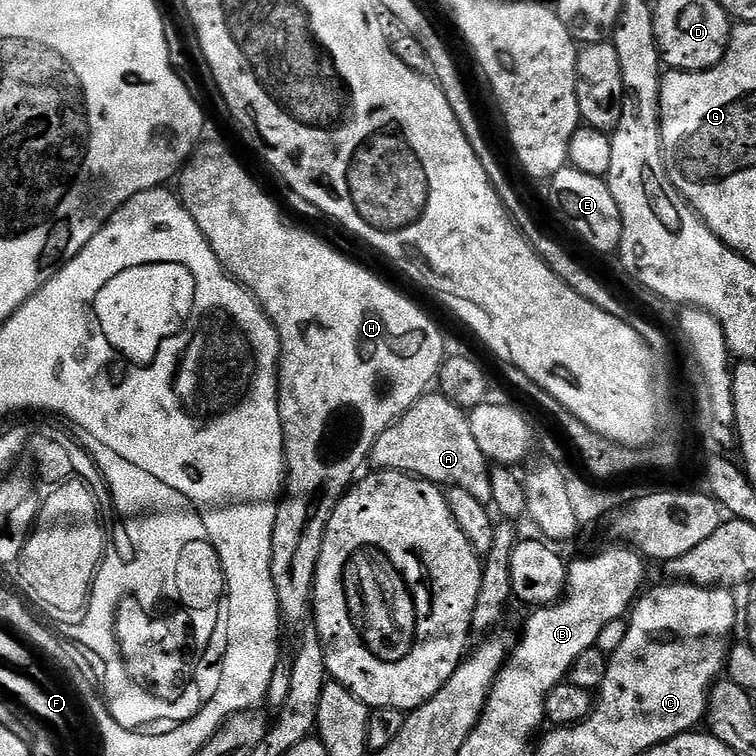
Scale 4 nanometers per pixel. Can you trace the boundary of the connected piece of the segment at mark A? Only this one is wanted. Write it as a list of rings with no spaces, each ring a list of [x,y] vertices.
[[[425,394],[375,437],[370,460],[380,470],[407,472],[429,484],[468,490],[474,498],[492,500],[489,461],[484,459],[470,430],[465,409],[443,394]]]

